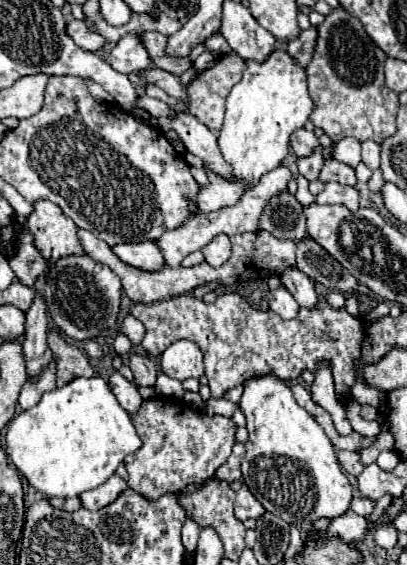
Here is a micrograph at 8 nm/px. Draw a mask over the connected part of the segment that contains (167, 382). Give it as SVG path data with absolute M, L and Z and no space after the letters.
M159 373L157 377L157 385L155 385L155 391L159 397L173 397L173 399L183 399L185 395L185 389L181 385L181 381L175 381L171 377L167 377L165 373Z

